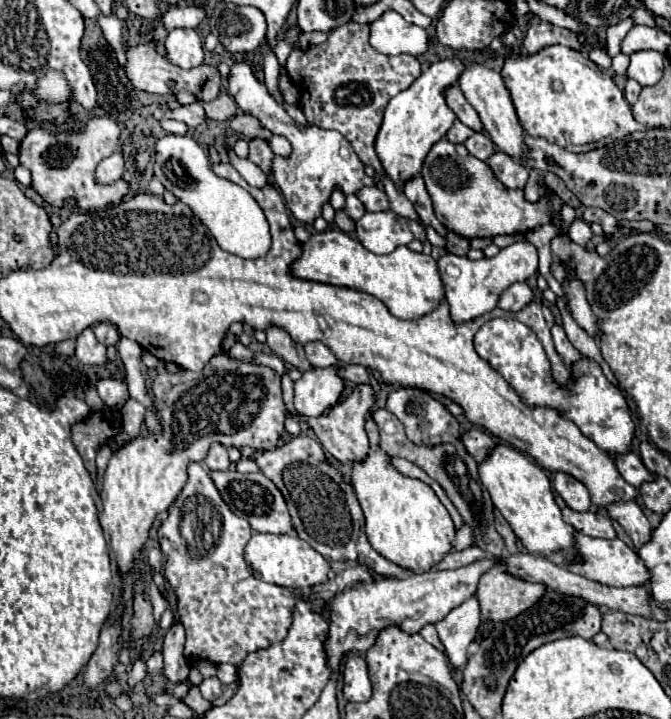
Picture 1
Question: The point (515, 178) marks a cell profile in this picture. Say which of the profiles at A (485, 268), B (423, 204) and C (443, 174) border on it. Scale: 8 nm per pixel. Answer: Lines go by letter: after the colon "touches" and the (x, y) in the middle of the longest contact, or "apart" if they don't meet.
A: apart
B: apart
C: touches (500, 180)

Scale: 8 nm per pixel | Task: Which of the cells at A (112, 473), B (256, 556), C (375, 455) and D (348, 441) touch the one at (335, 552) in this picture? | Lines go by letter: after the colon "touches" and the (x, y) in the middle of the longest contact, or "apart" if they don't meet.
A: touches (268, 449)
B: touches (311, 546)
C: touches (367, 534)
D: touches (319, 441)

